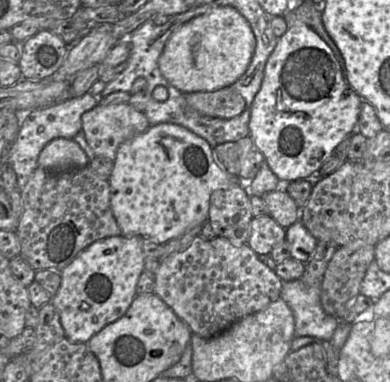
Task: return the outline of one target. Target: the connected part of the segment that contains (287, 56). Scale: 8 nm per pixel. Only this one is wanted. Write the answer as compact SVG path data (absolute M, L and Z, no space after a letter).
M294 21L266 62L260 90L251 104L249 136L281 181L306 179L314 176L338 144L357 129L362 101L344 78L331 47L304 22Z

